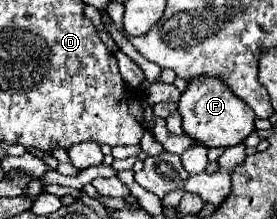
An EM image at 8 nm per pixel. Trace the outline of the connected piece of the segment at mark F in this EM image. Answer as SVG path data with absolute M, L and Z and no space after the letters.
M198 77L196 81L188 81L188 87L178 101L178 113L182 115L186 135L206 147L232 147L242 143L254 131L256 119L252 109L248 109L248 105L220 81L220 77Z

